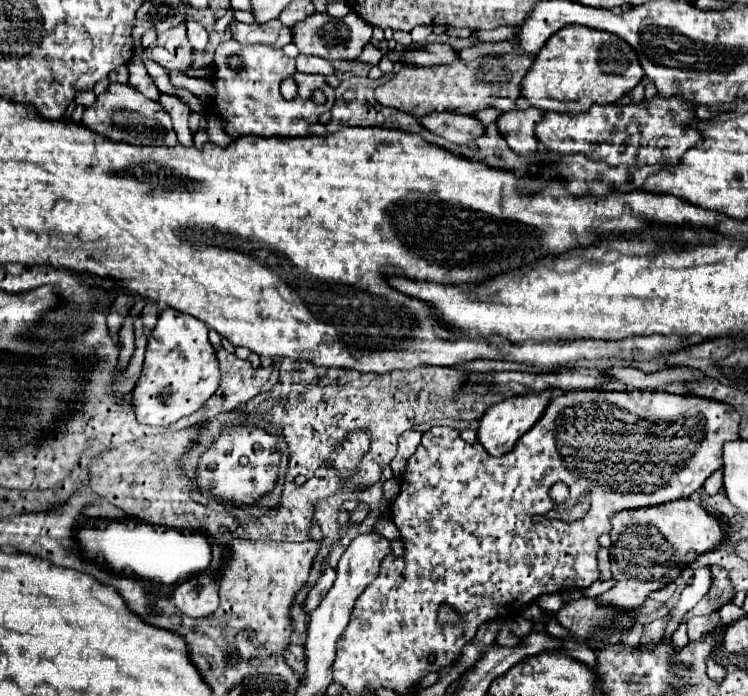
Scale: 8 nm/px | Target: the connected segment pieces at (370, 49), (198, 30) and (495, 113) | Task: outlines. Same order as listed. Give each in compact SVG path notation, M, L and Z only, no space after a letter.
M369 42L359 58L358 61L370 63L372 66L377 65L382 58L381 51Z
M187 20L187 38L191 42L191 46L199 48L199 46L207 46L207 30L193 20Z
M485 108L485 110L481 110L481 112L475 112L475 116L477 116L485 126L487 126L487 124L493 124L501 114L503 114L503 112L497 110L497 108Z

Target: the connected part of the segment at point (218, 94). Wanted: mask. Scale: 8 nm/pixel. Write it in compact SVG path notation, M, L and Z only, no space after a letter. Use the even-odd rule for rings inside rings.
M227 40L227 42L221 42L219 48L215 50L215 74L213 74L213 88L215 88L215 96L211 98L211 110L217 114L219 122L223 124L225 132L231 136L231 140L237 140L241 136L281 136L281 138L293 138L293 136L307 136L309 134L309 128L313 124L319 122L319 116L323 112L329 112L331 106L333 106L333 100L335 100L335 90L325 82L325 76L321 74L303 74L303 72L297 72L295 68L295 60L285 56L283 50L279 48L273 48L273 46L263 46L263 44L253 44L253 46L241 46L237 40ZM231 54L237 54L241 60L243 60L243 68L241 72L233 72L229 66L227 66L227 56ZM287 76L293 76L297 80L297 86L299 86L299 92L297 92L297 98L293 102L287 102L283 100L281 92L279 92L279 84L287 78ZM319 88L325 92L327 96L327 102L323 106L317 106L311 102L311 92Z

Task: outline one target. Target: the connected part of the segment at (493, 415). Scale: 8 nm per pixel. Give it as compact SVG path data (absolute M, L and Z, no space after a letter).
M543 392L543 394L525 394L525 396L515 396L515 398L507 398L503 402L497 402L493 406L489 406L483 414L483 418L479 420L479 428L477 428L477 442L485 448L485 452L489 456L503 456L509 450L513 450L515 442L543 416L547 404L549 404L551 392Z

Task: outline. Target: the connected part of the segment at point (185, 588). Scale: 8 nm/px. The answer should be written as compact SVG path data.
M207 573L197 574L177 586L177 590L173 592L173 602L185 616L209 616L219 606L217 588L219 586L215 576L209 576Z

